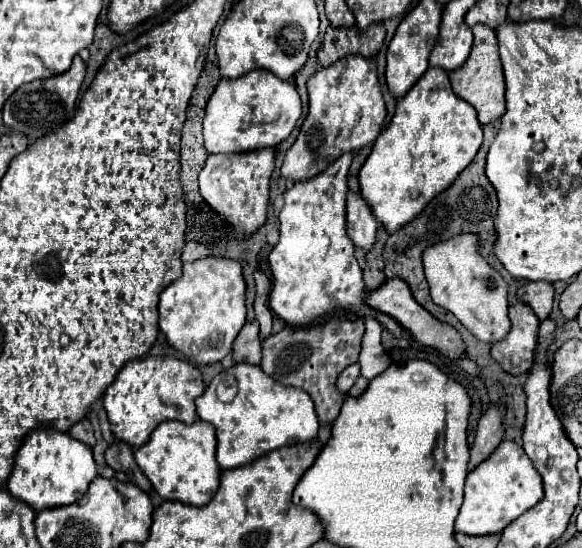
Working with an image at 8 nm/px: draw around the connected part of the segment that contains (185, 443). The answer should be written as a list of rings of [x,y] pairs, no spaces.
[[[202,420],[194,424],[164,422],[152,432],[148,444],[134,450],[136,462],[154,490],[164,500],[180,500],[192,506],[204,506],[212,500],[220,482],[220,466],[216,462],[216,434],[214,426]]]

